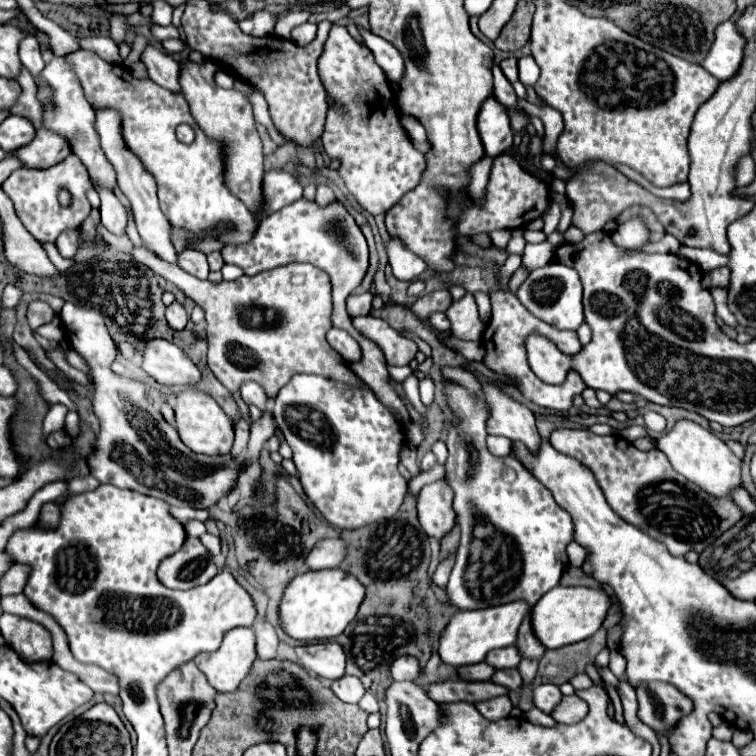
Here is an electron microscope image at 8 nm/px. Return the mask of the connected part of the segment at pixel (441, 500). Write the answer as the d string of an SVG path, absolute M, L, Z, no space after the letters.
M443 480L423 486L417 498L417 510L419 510L419 522L429 538L443 540L443 536L453 530L455 516L451 502L453 502L453 490Z

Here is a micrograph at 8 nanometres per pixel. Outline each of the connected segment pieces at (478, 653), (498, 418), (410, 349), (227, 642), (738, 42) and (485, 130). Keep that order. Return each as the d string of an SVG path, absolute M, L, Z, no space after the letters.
M521 600L503 604L503 606L485 608L485 610L469 610L469 612L459 610L441 634L441 642L439 642L441 660L449 666L477 664L477 662L485 660L487 652L515 644L519 624L525 618L527 610L529 610L529 606L525 606Z
M483 384L485 402L491 408L491 420L487 420L487 432L493 436L505 436L521 440L531 452L537 450L541 436L535 428L535 416L525 406L509 398L499 386Z
M371 314L369 316L359 316L359 318L353 318L353 326L359 334L363 334L367 340L375 342L381 348L387 364L405 366L417 354L417 344L413 340L397 334L381 318L375 318Z
M233 628L225 634L219 650L205 652L193 660L213 688L219 692L235 692L257 660L255 634L251 628Z
M727 20L717 28L717 38L713 42L713 48L701 66L705 66L705 70L711 72L721 82L731 80L741 68L745 56L743 52L745 44L747 40L745 36L741 36L735 22Z
M493 96L481 106L477 128L485 146L485 154L495 158L505 154L513 146L513 130L509 124L509 116L505 106L501 106Z

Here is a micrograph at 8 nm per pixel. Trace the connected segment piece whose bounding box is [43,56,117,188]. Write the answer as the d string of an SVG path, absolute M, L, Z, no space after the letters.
M55 56L47 68L45 68L45 80L57 88L57 112L53 112L53 120L49 124L43 124L45 128L53 128L55 132L61 132L63 136L69 136L69 144L73 144L73 154L81 158L81 162L87 166L91 180L101 180L101 184L109 184L109 188L117 186L115 172L109 168L109 162L105 156L101 156L101 146L97 144L97 132L93 132L93 108L85 100L83 88L71 68L71 64L65 60L65 56Z

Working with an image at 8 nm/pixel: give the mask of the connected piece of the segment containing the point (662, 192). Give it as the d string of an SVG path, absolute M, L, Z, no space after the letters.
M649 184L647 190L651 190L659 198L673 198L673 200L689 200L691 198L689 184L677 184L677 186L671 186L671 188L657 188L657 186Z

